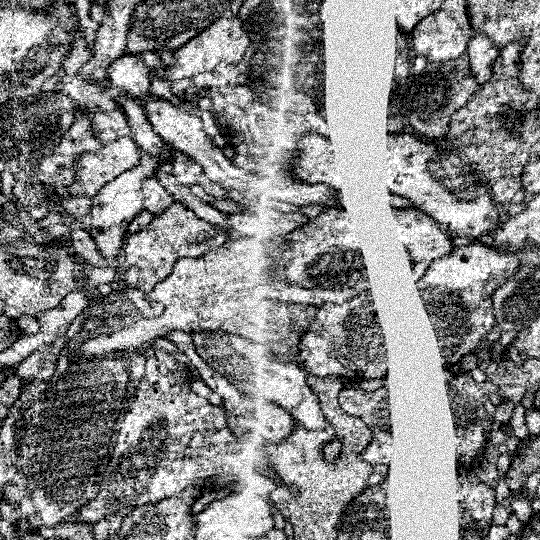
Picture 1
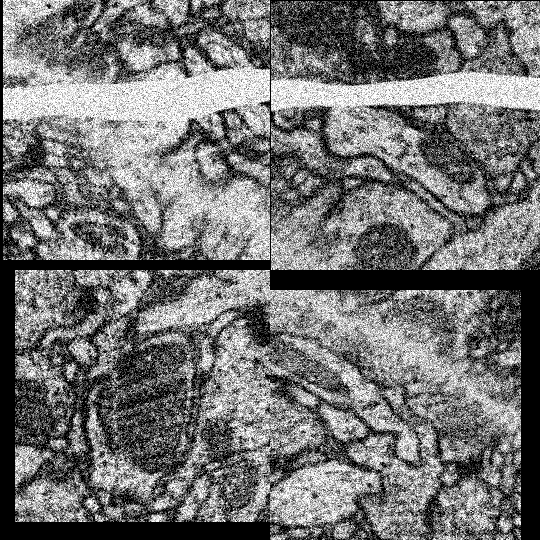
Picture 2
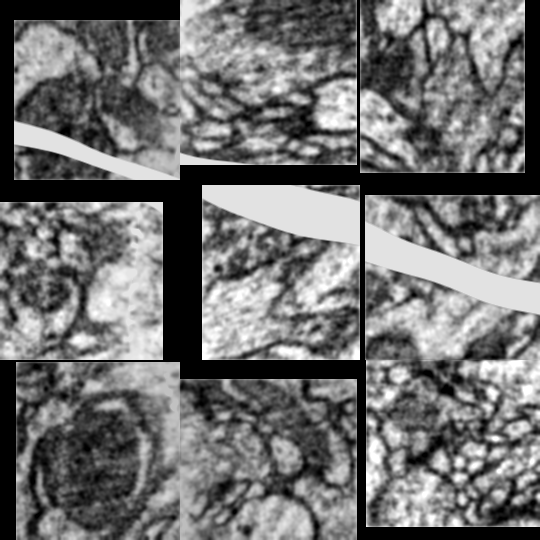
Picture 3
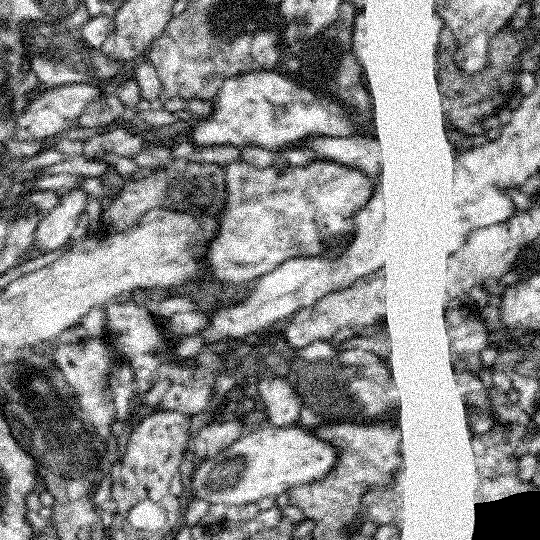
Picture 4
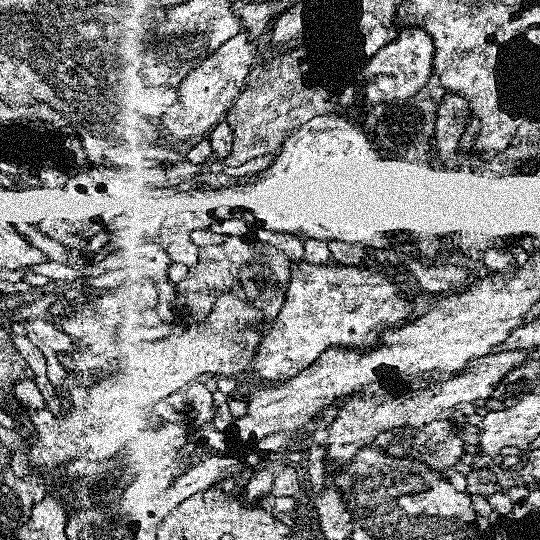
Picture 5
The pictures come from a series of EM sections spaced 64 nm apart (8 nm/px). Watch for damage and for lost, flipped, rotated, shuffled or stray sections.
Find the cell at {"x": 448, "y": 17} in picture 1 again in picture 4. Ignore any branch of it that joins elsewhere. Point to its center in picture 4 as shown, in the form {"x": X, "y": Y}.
{"x": 313, "y": 8}

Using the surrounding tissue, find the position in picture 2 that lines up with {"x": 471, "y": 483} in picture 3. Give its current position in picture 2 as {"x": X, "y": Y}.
{"x": 515, "y": 483}

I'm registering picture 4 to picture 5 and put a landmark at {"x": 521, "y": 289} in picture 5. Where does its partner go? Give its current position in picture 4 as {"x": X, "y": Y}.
{"x": 515, "y": 151}

